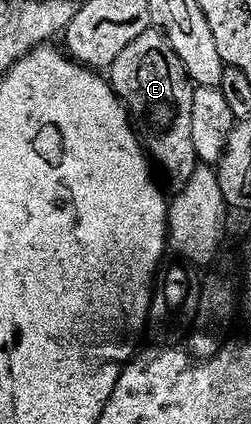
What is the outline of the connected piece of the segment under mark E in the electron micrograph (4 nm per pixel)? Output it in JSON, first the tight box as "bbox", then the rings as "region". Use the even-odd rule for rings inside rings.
{"bbox":[109,26,197,180],"region":[[[148,26],[117,54],[109,69],[109,83],[123,101],[148,157],[157,168],[159,163],[160,170],[169,179],[187,180],[197,165],[193,138],[189,138],[193,81],[158,28]]]}

